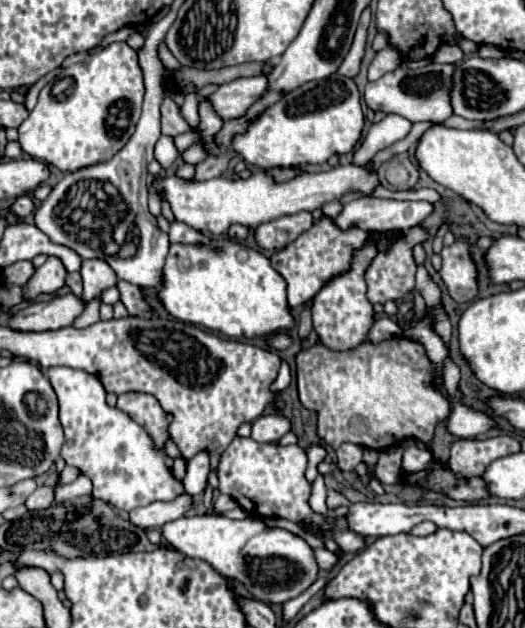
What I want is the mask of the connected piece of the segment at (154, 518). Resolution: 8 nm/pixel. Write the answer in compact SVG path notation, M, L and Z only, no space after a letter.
M180 494L170 502L152 502L142 508L134 508L130 512L130 522L140 528L160 528L162 524L182 518L192 506L190 494Z

